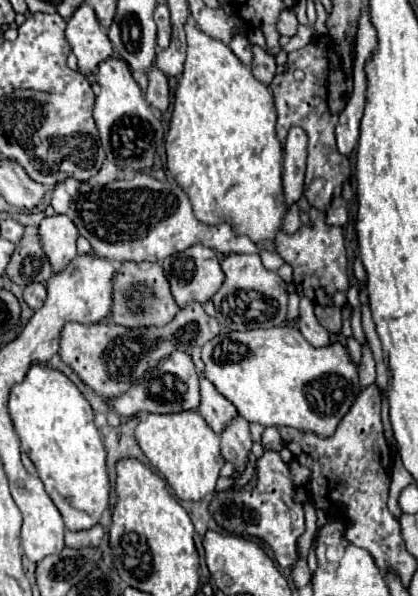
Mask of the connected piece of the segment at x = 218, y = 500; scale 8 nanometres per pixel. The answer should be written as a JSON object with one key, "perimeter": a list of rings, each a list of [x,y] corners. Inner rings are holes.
{"perimeter":[[[267,450],[261,460],[257,460],[257,472],[259,472],[259,484],[251,492],[243,490],[223,490],[211,498],[209,512],[221,524],[225,530],[235,534],[249,534],[263,538],[281,568],[293,568],[299,560],[297,554],[297,540],[305,532],[305,512],[303,504],[297,504],[293,500],[297,486],[291,480],[289,466],[281,460],[279,452]]]}

